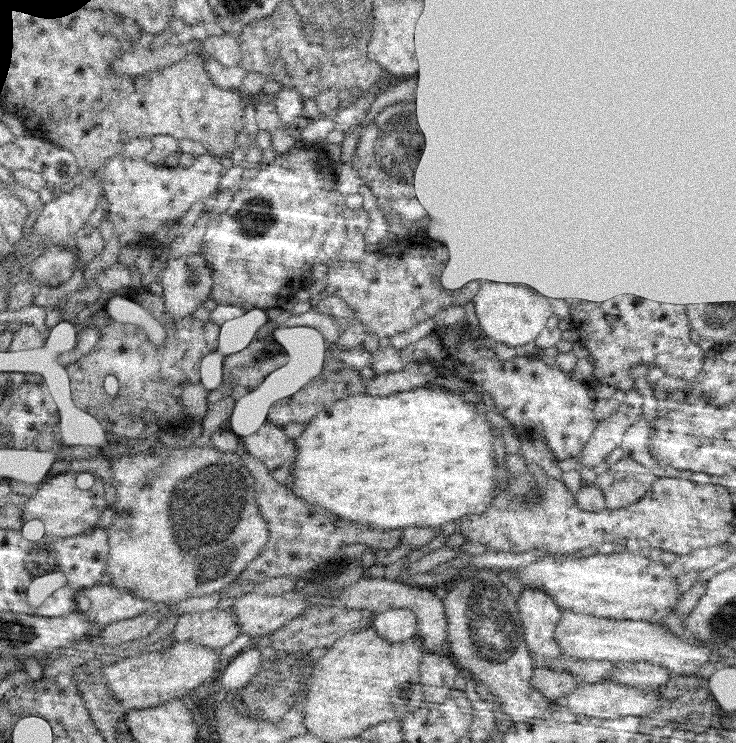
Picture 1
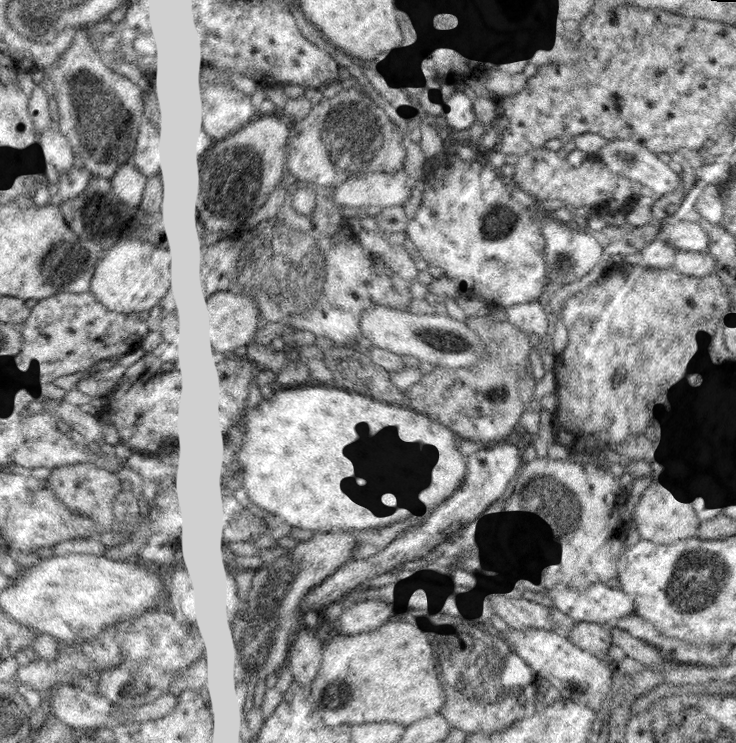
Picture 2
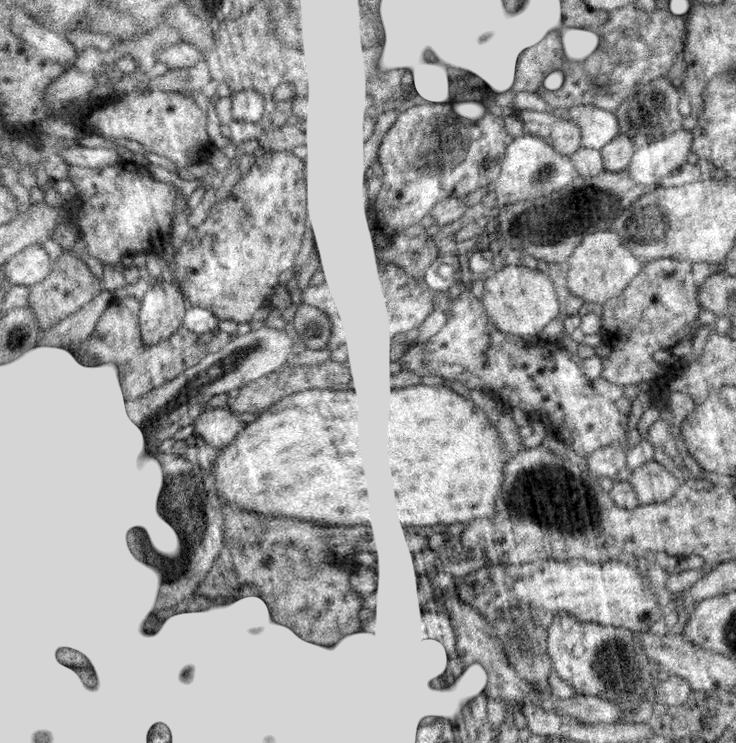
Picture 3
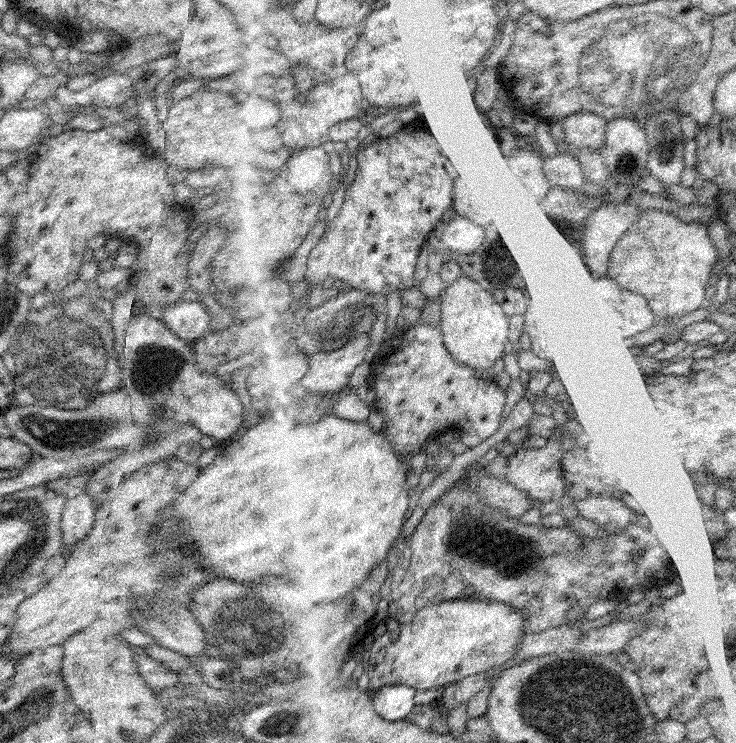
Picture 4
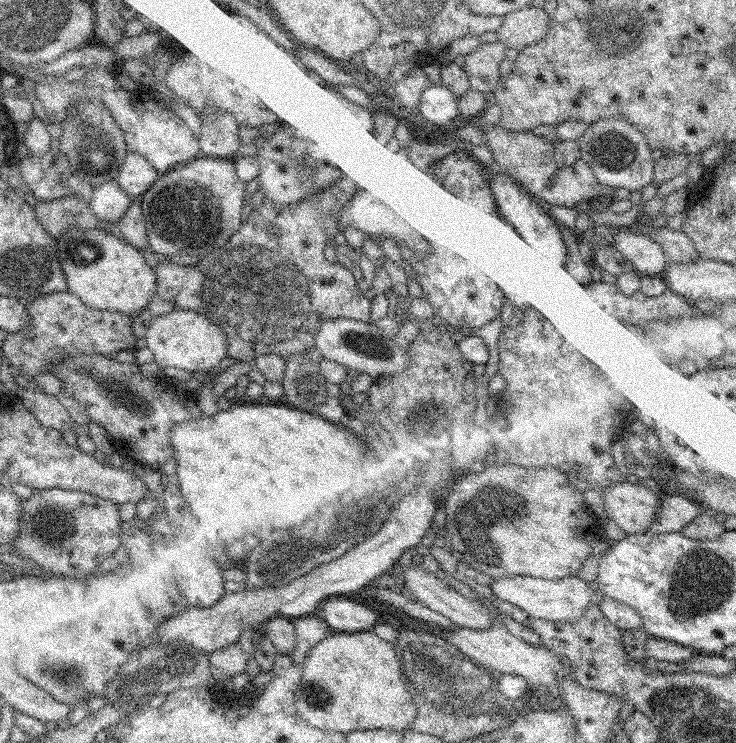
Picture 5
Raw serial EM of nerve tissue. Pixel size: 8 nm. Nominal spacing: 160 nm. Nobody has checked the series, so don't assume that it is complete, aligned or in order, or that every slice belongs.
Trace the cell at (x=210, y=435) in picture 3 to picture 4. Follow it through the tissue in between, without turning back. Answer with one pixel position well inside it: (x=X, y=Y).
(x=157, y=372)

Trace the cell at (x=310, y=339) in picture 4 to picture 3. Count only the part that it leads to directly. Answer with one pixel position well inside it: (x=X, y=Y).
(x=311, y=325)

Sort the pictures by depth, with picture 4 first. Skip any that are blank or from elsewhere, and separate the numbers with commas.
4, 3, 1, 2, 5

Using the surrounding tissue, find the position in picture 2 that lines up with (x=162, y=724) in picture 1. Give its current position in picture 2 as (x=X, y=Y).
(x=577, y=722)

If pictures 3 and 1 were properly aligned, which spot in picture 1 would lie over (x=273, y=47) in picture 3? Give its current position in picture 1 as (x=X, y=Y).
(x=302, y=41)

